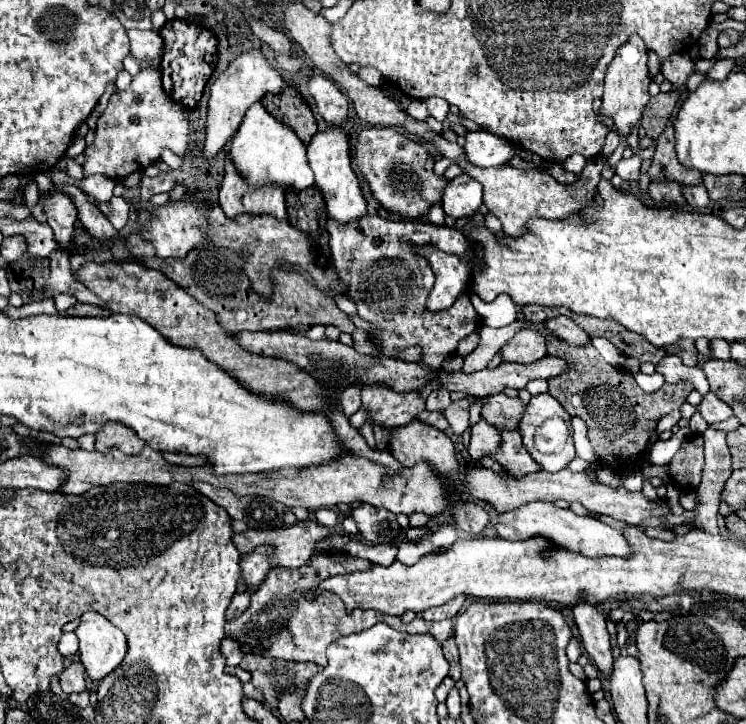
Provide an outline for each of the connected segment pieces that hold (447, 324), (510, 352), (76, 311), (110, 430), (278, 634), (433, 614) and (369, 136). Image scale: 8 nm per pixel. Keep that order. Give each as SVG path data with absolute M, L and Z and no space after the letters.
M365 215L345 225L329 219L327 231L331 237L329 245L335 269L349 287L347 297L355 301L361 319L379 327L379 331L371 331L371 335L381 345L381 355L391 357L401 349L421 345L421 363L441 369L443 359L457 351L457 343L481 325L467 293L459 297L451 309L439 313L423 309L423 301L427 301L427 293L433 285L433 271L427 259L415 255L415 247L435 245L443 251L465 257L469 255L469 247L467 237L461 231L445 225L437 227L429 221L393 221L379 215Z
M521 329L511 341L501 347L503 361L511 363L535 363L547 353L545 339L535 329Z
M77 303L71 311L71 315L75 317L107 317L109 311L103 309L103 307L97 307L97 305L85 305L85 303Z
M109 421L107 425L103 425L95 435L95 439L97 439L95 449L103 453L111 449L121 449L123 453L137 455L145 447L145 441L139 441L133 429L127 429L125 425L119 425L115 421Z
M329 551L323 555L315 555L313 563L305 565L303 569L273 569L267 581L251 595L251 605L247 607L247 611L239 619L225 623L225 637L247 647L259 645L265 657L285 661L311 661L319 667L325 667L327 657L323 651L327 649L327 645L343 635L359 633L373 627L375 613L357 609L357 613L349 615L345 613L339 597L331 593L323 593L323 597L317 597L315 601L307 601L303 593L307 589L315 589L321 579L363 571L369 567L371 563L365 559L355 559L345 551Z
M459 595L459 597L455 597L453 601L449 601L447 605L441 605L441 607L435 607L435 609L425 611L425 613L423 613L423 619L427 619L427 621L451 619L451 617L455 617L455 615L463 609L463 605L465 605L465 597Z
M369 127L359 133L355 161L363 177L369 181L375 199L387 211L415 219L427 215L429 207L441 201L443 185L447 185L447 179L453 180L463 173L457 164L452 164L444 173L446 179L437 177L433 173L435 159L427 151L427 145L415 137L399 135L397 131L387 131L387 127Z

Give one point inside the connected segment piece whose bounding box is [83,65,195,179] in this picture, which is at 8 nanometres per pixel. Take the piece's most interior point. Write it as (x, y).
(140, 122)

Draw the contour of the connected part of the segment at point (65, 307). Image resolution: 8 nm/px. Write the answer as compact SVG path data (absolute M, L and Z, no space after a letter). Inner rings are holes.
M59 293L59 295L55 295L53 299L55 299L57 311L59 311L61 315L63 315L63 313L67 313L67 311L77 303L77 299L75 299L73 295L69 295L69 293Z

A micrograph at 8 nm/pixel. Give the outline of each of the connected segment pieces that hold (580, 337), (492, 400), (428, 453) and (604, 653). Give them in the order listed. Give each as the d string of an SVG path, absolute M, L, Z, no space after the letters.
M557 317L547 321L547 327L551 329L553 335L557 335L561 341L565 341L567 345L573 347L585 347L591 343L591 337L569 317Z
M497 393L497 395L487 397L487 403L481 407L481 417L495 427L517 429L523 409L525 405L521 403L519 397L511 399L505 393Z
M413 419L411 423L393 429L389 451L405 467L411 467L417 461L425 459L435 467L441 477L449 481L459 479L459 463L451 439L443 431L419 419Z
M579 603L573 607L575 623L581 633L581 641L597 669L609 677L613 671L613 653L609 643L609 633L605 627L605 617L591 605Z

